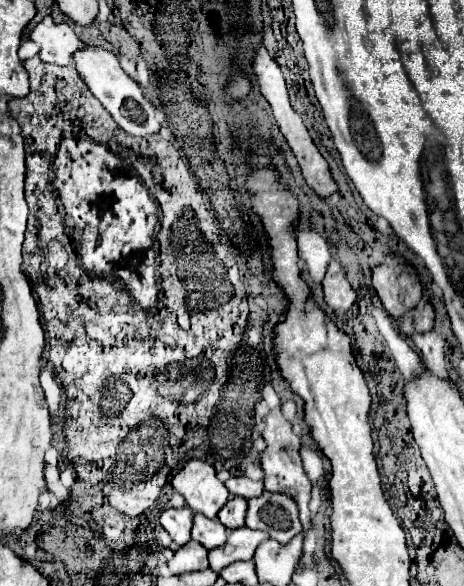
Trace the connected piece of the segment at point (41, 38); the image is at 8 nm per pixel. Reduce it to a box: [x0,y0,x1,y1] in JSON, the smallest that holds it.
[30,18,86,66]

